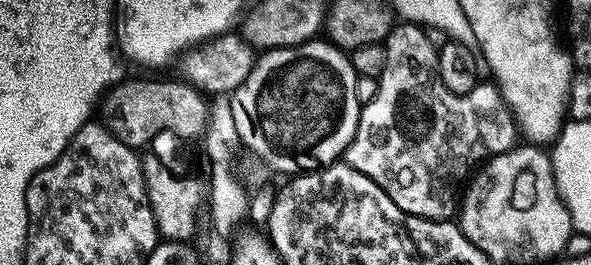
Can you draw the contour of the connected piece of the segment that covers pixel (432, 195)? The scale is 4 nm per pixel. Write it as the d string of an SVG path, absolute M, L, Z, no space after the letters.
M408 22L398 23L389 31L389 37L383 42L387 50L387 66L378 80L378 93L373 101L362 107L355 138L349 143L343 160L367 174L367 178L378 184L399 210L428 220L449 220L452 212L454 215L459 208L457 183L461 179L464 181L474 166L514 147L516 140L513 139L518 139L519 129L505 99L492 83L478 83L470 90L473 96L469 93L456 96L443 84L437 68L438 49L429 41L429 36L426 29Z

